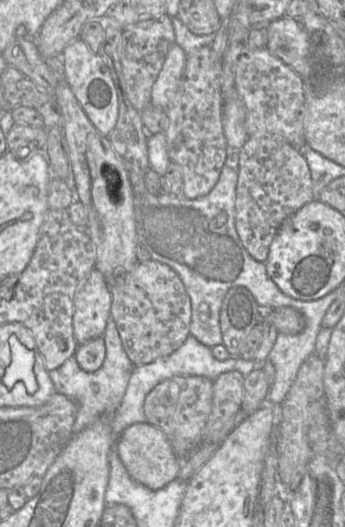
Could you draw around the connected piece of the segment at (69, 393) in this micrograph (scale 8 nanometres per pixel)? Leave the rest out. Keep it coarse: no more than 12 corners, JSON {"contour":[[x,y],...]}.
{"contour":[[113,318],[105,359],[85,372],[74,356],[48,371],[78,405],[73,434],[114,414],[133,363]]}

